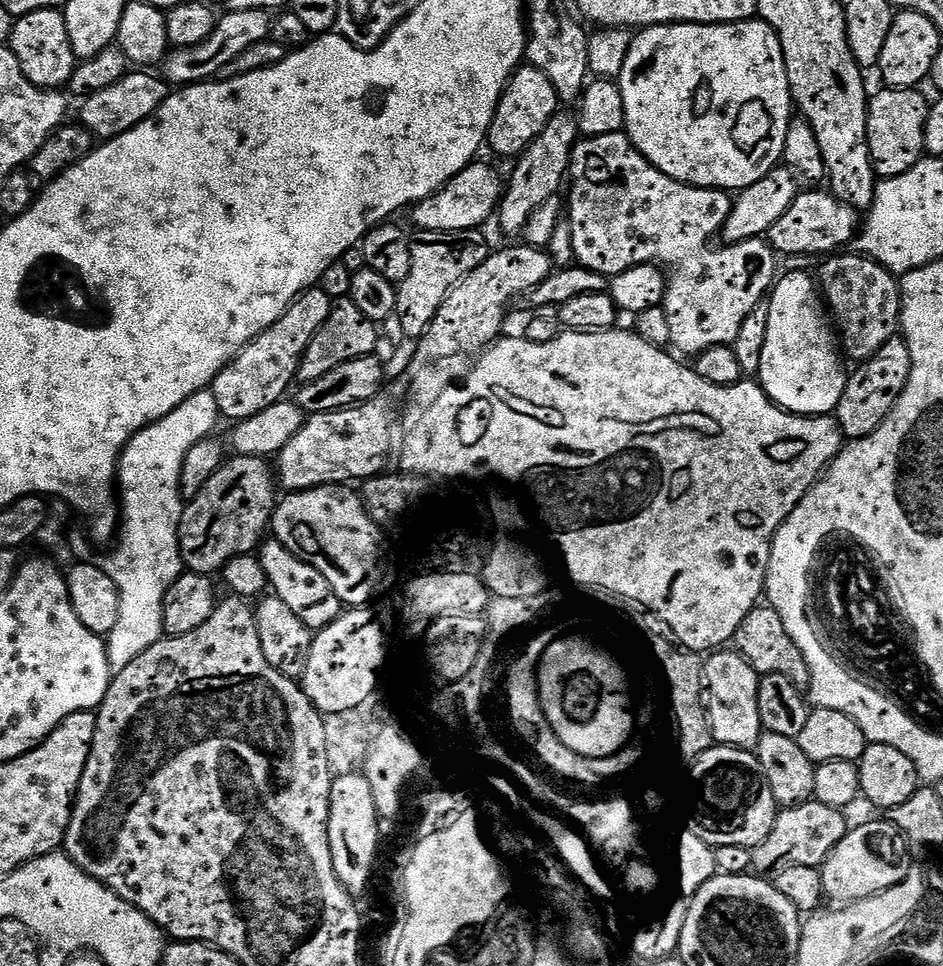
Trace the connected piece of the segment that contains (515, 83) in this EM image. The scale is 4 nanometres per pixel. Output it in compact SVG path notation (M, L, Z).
M531 66L517 68L508 79L508 85L496 107L492 125L488 128L487 147L492 147L500 156L519 158L530 146L530 142L534 142L534 138L542 134L546 122L550 122L550 118L557 111L556 91L550 78L546 78L542 70Z

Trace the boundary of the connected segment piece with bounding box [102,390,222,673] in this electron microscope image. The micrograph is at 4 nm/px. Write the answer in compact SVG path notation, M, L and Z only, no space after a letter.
M210 390L195 392L194 394L190 394L190 398L186 398L186 402L182 402L182 406L170 410L170 414L166 414L166 418L158 418L158 422L147 424L142 430L138 430L138 434L134 434L134 438L130 438L130 442L124 447L120 454L120 462L116 466L116 479L118 481L118 543L111 549L111 551L113 550L112 556L108 556L105 560L102 560L104 571L110 574L114 586L118 586L118 598L120 599L118 622L114 622L114 630L110 630L110 634L106 638L106 643L108 645L108 664L112 667L113 673L121 672L123 668L130 666L130 662L134 662L134 658L138 658L138 654L150 650L150 646L157 644L164 636L164 627L162 626L162 602L166 598L166 590L170 590L170 586L173 582L185 571L184 563L180 557L180 519L184 513L184 506L186 503L180 496L182 462L186 458L186 453L189 452L190 446L194 446L198 442L209 439L209 437L215 433L212 431L215 430L216 423L221 423L221 420L222 417L218 410L218 402L214 402L214 394Z

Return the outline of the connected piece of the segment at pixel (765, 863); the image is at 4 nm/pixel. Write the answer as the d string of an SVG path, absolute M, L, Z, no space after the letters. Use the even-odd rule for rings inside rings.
M814 798L793 808L777 811L774 830L766 834L766 842L752 849L751 871L756 874L775 874L790 866L820 868L848 833L850 821L844 816L847 815L841 809L826 806Z

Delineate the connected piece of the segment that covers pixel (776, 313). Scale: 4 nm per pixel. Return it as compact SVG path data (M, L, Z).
M788 272L783 276L784 273L775 281L774 287L770 292L770 299L767 301L770 322L766 326L766 346L762 346L762 362L758 373L758 383L764 389L766 395L772 399L773 404L778 408L784 409L785 412L792 412L795 416L832 416L836 411L838 402L842 402L842 390L846 390L846 382L850 375L849 369L847 367L844 369L846 360L842 355L838 333L826 315L826 305L821 293L818 291L817 281L813 277L811 280L804 272Z

